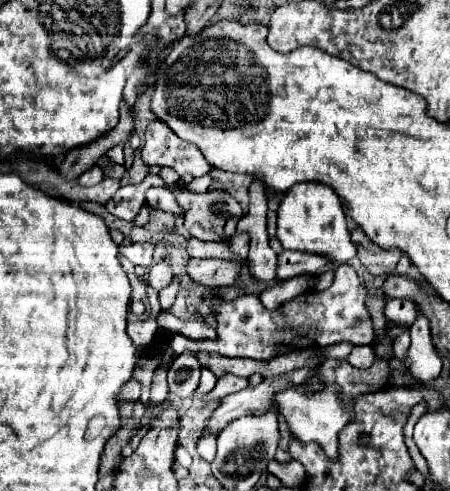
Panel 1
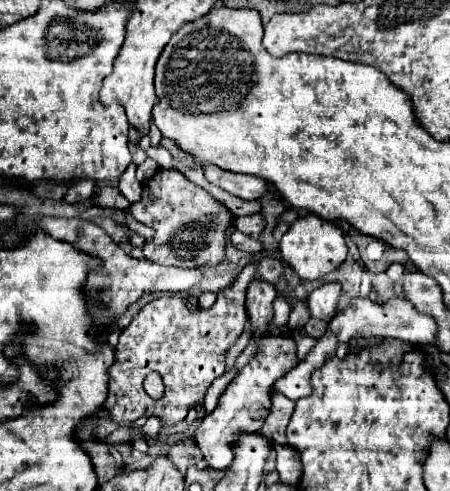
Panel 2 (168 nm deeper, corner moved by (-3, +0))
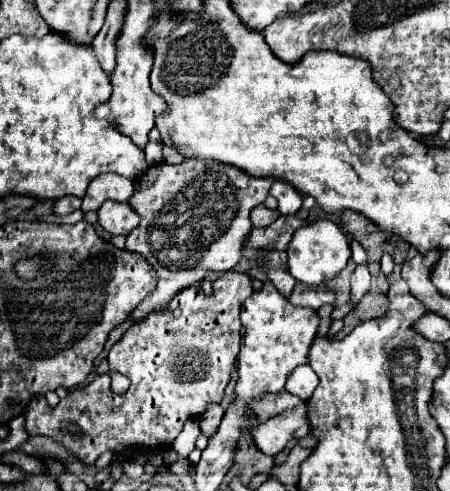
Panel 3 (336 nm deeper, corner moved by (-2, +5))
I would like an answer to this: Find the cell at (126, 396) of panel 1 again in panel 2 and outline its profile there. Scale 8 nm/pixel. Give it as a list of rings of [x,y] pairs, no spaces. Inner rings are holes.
[[[264,256],[262,260],[258,260],[256,264],[248,264],[244,266],[244,270],[238,276],[238,282],[230,288],[224,288],[218,292],[218,300],[210,310],[202,310],[202,308],[186,308],[186,296],[184,294],[176,294],[176,296],[162,296],[156,298],[152,302],[148,302],[130,322],[128,328],[122,330],[118,346],[116,346],[116,362],[110,368],[110,384],[108,384],[108,398],[104,402],[104,408],[108,410],[108,416],[116,422],[132,422],[140,416],[158,416],[166,426],[174,426],[180,420],[186,418],[188,408],[192,408],[196,402],[204,400],[206,390],[210,388],[210,384],[214,382],[214,378],[218,378],[224,372],[224,352],[228,350],[230,344],[234,344],[234,340],[240,336],[244,322],[246,322],[246,286],[252,278],[264,278],[268,282],[278,282],[284,276],[284,264],[278,258],[272,256]],[[150,372],[158,372],[162,376],[164,382],[164,396],[160,400],[154,400],[146,394],[142,382]]]

